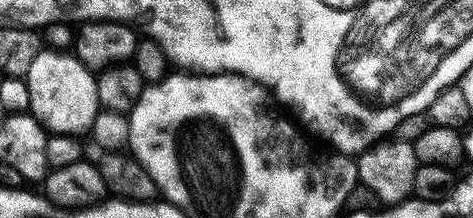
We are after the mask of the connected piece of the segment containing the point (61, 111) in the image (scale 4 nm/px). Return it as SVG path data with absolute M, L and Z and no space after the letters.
M40 50L37 58L33 58L33 66L29 66L26 74L29 86L29 112L34 116L48 133L65 134L66 136L82 137L90 133L93 118L101 111L97 98L96 73L86 68L78 58L67 50Z

